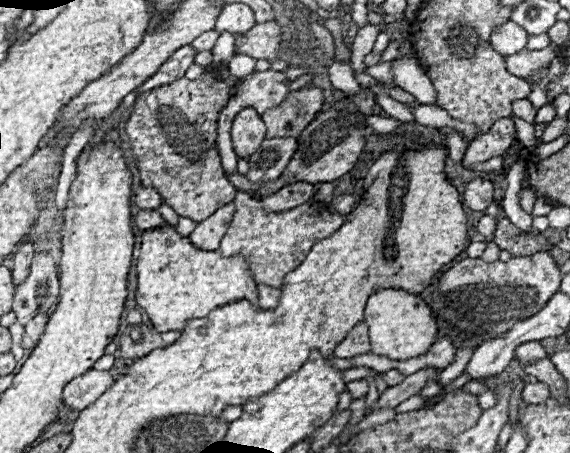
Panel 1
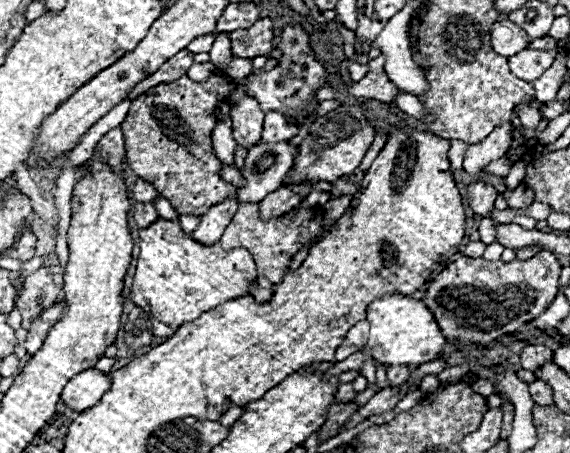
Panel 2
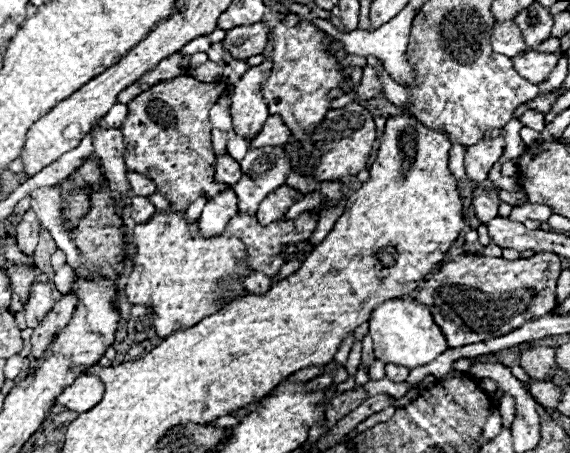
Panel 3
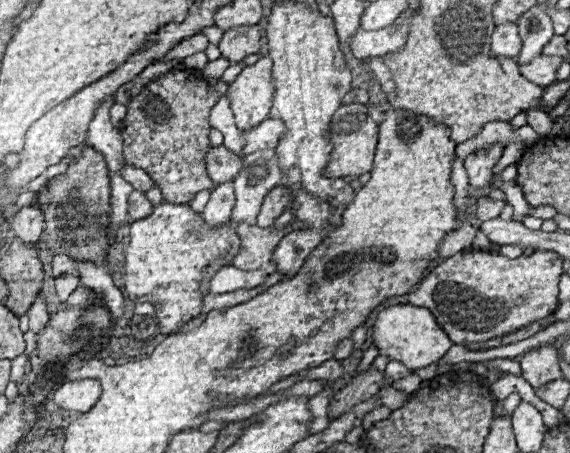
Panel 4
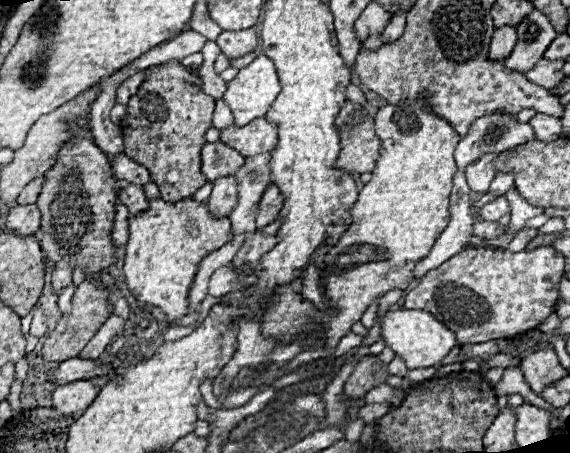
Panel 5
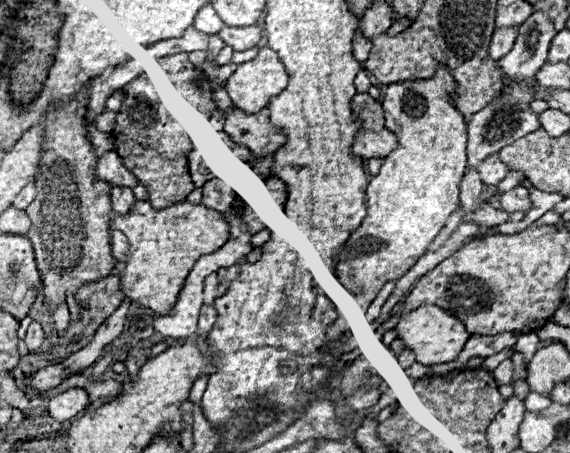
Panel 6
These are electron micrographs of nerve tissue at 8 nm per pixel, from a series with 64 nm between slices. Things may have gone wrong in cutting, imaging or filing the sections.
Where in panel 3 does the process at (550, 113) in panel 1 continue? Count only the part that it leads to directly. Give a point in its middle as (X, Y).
(567, 100)

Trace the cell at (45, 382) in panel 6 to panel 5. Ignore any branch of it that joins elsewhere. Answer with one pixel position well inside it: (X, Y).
(67, 372)

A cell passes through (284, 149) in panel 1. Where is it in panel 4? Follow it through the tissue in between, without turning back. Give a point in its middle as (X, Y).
(260, 174)

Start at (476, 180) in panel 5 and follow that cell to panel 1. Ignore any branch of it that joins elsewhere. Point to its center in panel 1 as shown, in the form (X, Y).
(495, 143)

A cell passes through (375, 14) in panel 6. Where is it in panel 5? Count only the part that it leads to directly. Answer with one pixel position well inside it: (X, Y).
(374, 19)

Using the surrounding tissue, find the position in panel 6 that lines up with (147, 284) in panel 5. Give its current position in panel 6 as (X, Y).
(141, 289)

